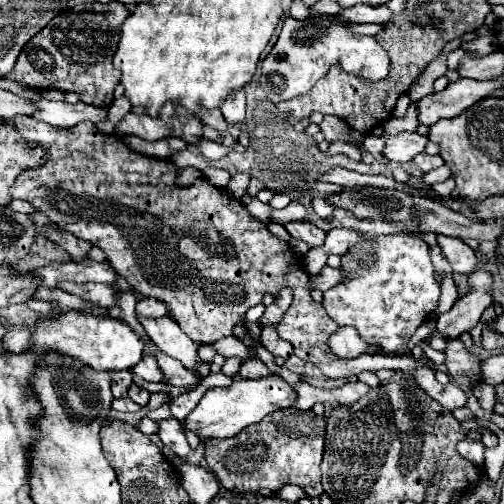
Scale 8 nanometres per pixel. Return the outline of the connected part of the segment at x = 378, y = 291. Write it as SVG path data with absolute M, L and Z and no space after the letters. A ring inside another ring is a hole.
M381 235L377 239L365 237L361 245L353 245L349 253L341 255L341 273L343 283L331 287L323 293L323 307L327 315L337 321L337 325L351 325L357 329L359 337L369 343L377 345L377 349L383 351L397 351L403 347L409 337L415 333L415 329L425 321L425 317L435 311L437 299L439 299L439 285L433 277L433 265L429 247L423 241L417 241L407 235Z

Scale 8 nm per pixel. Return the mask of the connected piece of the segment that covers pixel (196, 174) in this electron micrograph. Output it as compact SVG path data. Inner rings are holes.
M185 167L185 169L179 169L179 177L177 177L177 183L179 185L191 185L195 179L203 177L201 171L193 169L193 167Z

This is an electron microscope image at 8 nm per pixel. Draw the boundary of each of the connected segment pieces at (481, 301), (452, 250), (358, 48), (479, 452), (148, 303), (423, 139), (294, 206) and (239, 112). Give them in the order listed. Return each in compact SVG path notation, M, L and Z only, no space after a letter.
M475 271L469 277L469 283L471 283L471 293L459 297L451 307L451 311L437 317L435 333L441 333L445 339L455 339L461 333L473 329L479 323L485 307L493 305L489 291L493 279L487 271Z
M439 235L437 241L439 241L439 247L443 249L443 255L453 265L455 273L473 273L475 271L477 255L469 245L465 245L461 239L451 239L445 235Z
M287 19L283 23L277 43L263 59L259 85L267 93L267 99L277 105L285 99L293 99L297 95L307 93L333 65L339 65L347 73L355 73L371 81L379 81L389 73L387 53L377 41L373 41L373 37L353 35L349 25L345 23L333 23L325 19Z
M463 439L463 441L459 441L457 443L457 451L461 453L461 457L465 457L465 459L469 459L471 463L475 463L475 465L483 465L485 461L483 461L483 443L475 443L475 441L467 441L467 439Z
M139 299L137 301L137 313L145 317L165 317L169 313L167 305L161 305L161 301L153 299Z
M399 133L395 137L389 137L381 155L395 163L409 163L417 153L421 153L427 145L427 135L419 133Z
M289 203L285 209L273 209L271 211L271 219L279 221L279 223L287 223L287 221L303 221L307 219L307 209L301 203Z
M237 89L229 93L229 97L219 105L223 117L231 125L241 125L245 119L245 91Z

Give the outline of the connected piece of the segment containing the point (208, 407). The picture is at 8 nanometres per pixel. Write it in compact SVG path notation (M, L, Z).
M277 375L263 379L245 379L225 389L209 389L201 397L199 405L187 415L183 425L187 431L193 431L199 439L227 439L227 437L235 437L247 425L261 421L265 415L277 409L291 407L295 397L297 395L289 387L289 383Z

